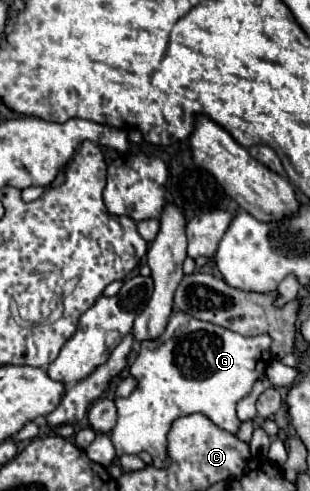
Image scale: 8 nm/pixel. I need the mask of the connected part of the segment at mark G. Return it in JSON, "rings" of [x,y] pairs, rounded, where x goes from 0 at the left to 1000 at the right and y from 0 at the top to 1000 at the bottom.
{"rings":[[[565,633],[539,674],[500,699],[455,699],[455,715],[416,752],[448,776],[442,792],[410,813],[371,813],[384,849],[358,878],[358,898],[377,927],[474,919],[494,931],[494,947],[532,955],[545,943],[539,882],[565,853],[616,841],[655,841],[706,874],[765,882],[777,857],[758,845],[758,825],[810,800],[816,780],[855,760],[874,735],[868,707],[868,682],[784,686]]]}

